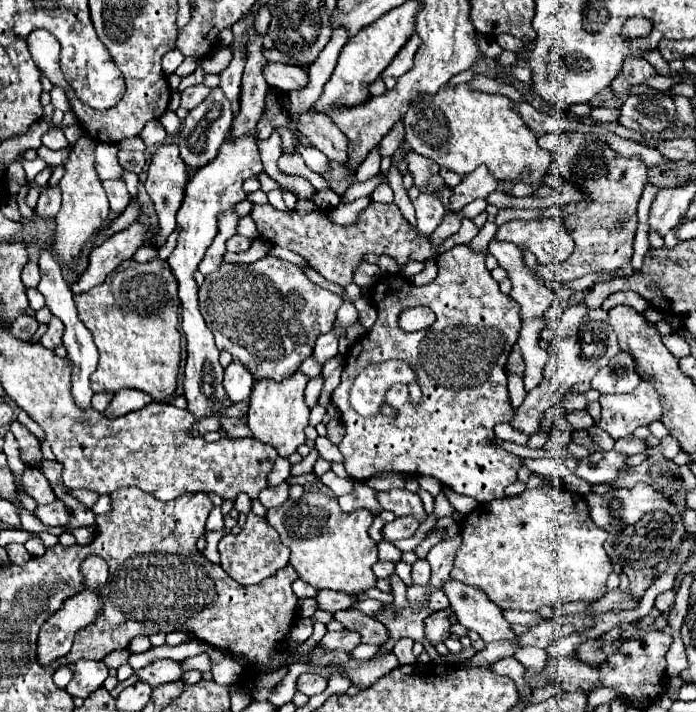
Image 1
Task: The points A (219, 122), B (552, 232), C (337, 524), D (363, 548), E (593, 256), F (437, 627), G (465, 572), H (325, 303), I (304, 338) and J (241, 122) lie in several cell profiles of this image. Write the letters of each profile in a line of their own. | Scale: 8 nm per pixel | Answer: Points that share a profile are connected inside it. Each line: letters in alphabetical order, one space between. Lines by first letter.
A
B
C D
E
F
G
H I
J

